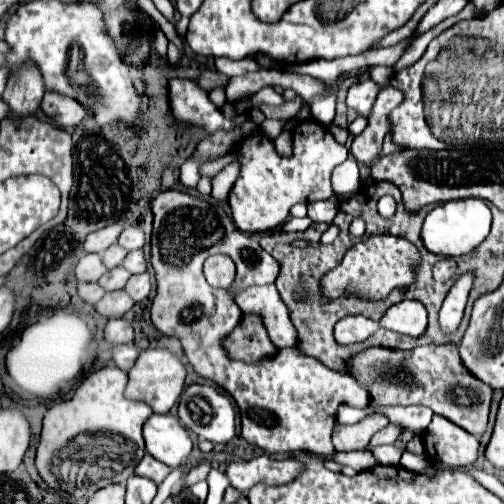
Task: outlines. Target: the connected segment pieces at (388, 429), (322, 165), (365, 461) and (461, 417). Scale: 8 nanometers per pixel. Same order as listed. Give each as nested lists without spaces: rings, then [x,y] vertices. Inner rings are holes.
[[[389,424],[389,426],[385,426],[385,430],[379,430],[379,432],[373,436],[373,440],[371,440],[371,444],[369,444],[367,448],[375,446],[375,444],[393,444],[393,442],[401,436],[401,432],[403,432],[403,430],[397,430],[397,428],[393,428],[393,424]]]
[[[317,120],[297,122],[293,130],[293,148],[295,152],[291,158],[281,158],[275,152],[273,142],[263,134],[247,136],[239,142],[237,150],[241,154],[241,174],[229,194],[231,216],[237,228],[245,232],[273,230],[287,220],[293,204],[311,204],[335,196],[331,188],[331,174],[335,166],[347,160],[349,150]]]
[[[359,450],[359,452],[339,452],[333,456],[335,462],[339,462],[341,466],[351,466],[351,468],[357,468],[357,472],[361,470],[367,470],[367,468],[373,468],[377,464],[373,452],[369,450]]]
[[[427,344],[415,348],[413,352],[387,352],[387,348],[371,348],[369,352],[361,352],[361,356],[355,356],[349,368],[351,374],[359,378],[361,384],[369,390],[369,396],[377,400],[377,404],[423,404],[477,438],[481,438],[487,428],[493,390],[489,384],[469,374],[469,370],[461,362],[457,344]]]

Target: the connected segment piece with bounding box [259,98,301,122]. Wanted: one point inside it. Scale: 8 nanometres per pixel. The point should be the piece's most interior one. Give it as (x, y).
(288, 111)

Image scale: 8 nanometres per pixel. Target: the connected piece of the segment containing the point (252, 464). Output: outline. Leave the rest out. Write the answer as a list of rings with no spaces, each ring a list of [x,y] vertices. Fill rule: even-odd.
[[[259,456],[249,462],[231,462],[225,468],[229,484],[241,492],[247,492],[257,482],[283,484],[293,480],[301,472],[301,464],[295,460],[273,460],[269,456]]]

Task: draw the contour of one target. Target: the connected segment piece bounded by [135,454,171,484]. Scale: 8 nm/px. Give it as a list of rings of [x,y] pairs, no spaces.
[[[145,454],[143,460],[135,468],[137,476],[145,476],[149,480],[155,480],[155,484],[161,484],[169,472],[171,472],[171,468],[159,460],[153,460],[151,454]]]

